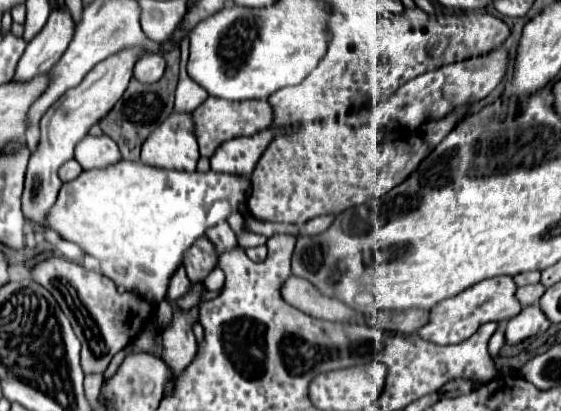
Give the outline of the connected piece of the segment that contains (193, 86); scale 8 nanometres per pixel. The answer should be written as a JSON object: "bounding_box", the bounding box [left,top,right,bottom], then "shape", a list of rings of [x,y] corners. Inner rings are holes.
{"bounding_box":[174,34,208,112],"shape":[[[188,34],[180,42],[180,74],[175,92],[174,111],[192,112],[208,97],[208,93],[199,84],[189,78],[186,72],[189,58],[189,36]]]}

